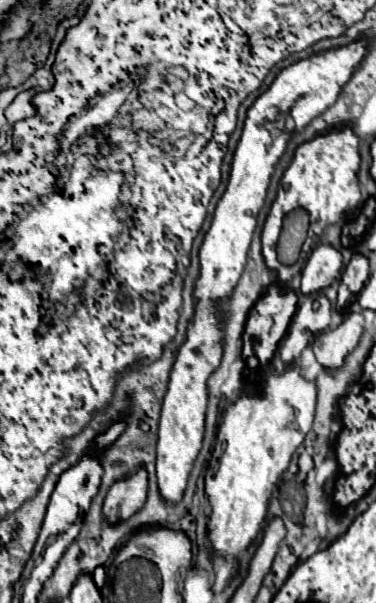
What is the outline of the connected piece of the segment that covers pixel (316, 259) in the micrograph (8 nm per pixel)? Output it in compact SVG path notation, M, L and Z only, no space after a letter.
M320 242L314 246L304 270L302 270L302 286L304 294L312 294L324 290L332 284L336 274L342 268L342 254L330 242Z

